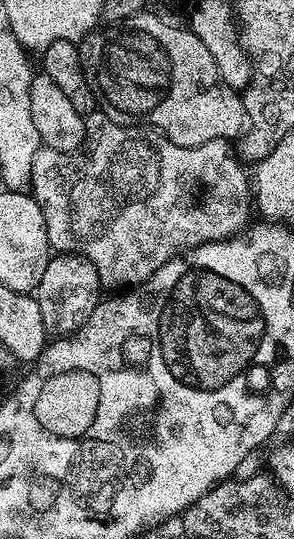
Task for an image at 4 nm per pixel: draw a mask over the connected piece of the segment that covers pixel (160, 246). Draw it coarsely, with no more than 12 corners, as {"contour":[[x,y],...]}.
{"contour":[[103,110],[41,146],[49,248],[131,289],[254,211],[218,139]]}

